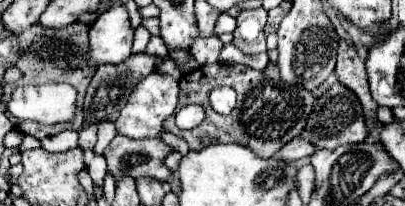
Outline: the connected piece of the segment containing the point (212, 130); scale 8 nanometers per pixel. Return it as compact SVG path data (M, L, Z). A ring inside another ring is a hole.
M213 63L213 65L197 67L195 71L183 75L181 93L179 93L179 109L181 105L201 103L207 111L205 121L199 127L191 129L187 135L187 131L181 131L179 127L175 127L175 119L171 115L163 123L163 129L167 133L183 137L189 143L189 149L199 149L201 145L209 145L209 143L239 143L251 149L257 157L269 159L277 153L277 149L281 149L281 145L285 145L285 141L291 141L303 131L305 121L311 113L313 101L315 101L313 93L305 93L305 89L293 89L291 85L281 85L277 65L275 65L275 79L267 79L263 71L255 71L247 65ZM223 85L229 85L237 91L237 105L229 115L221 115L213 111L209 103L211 89L223 87Z

